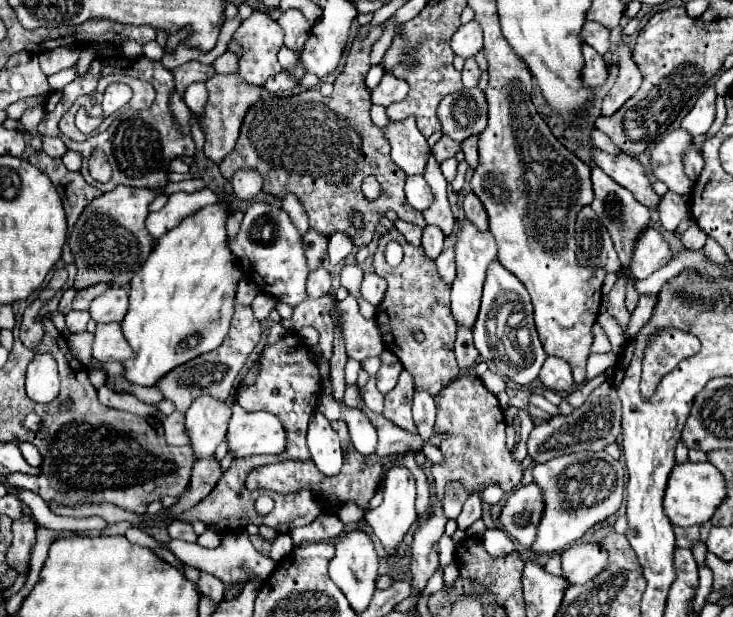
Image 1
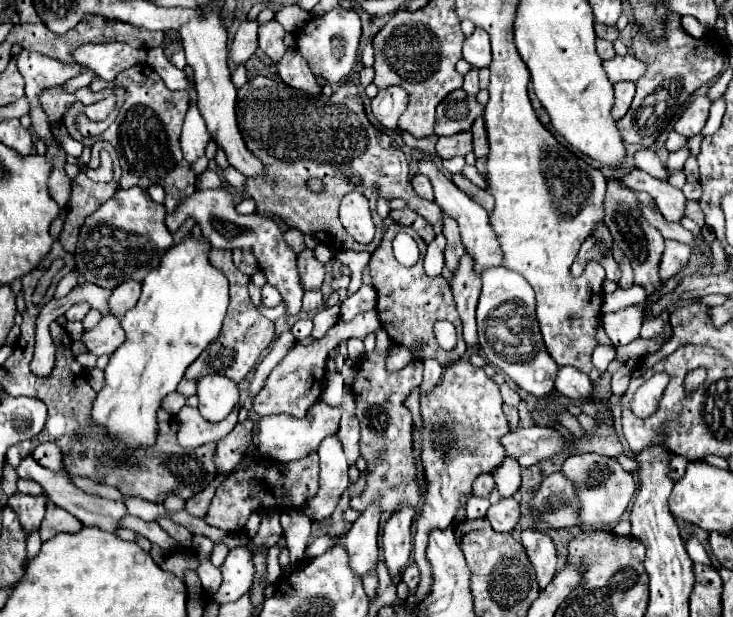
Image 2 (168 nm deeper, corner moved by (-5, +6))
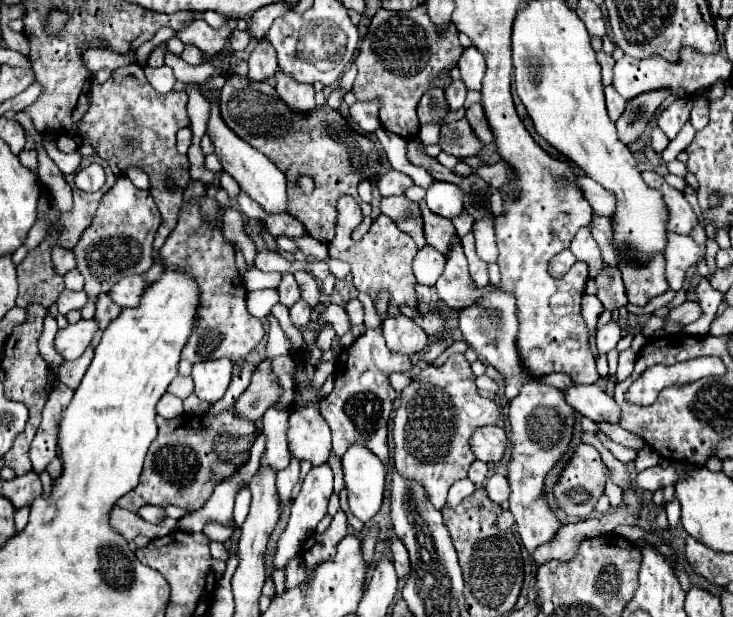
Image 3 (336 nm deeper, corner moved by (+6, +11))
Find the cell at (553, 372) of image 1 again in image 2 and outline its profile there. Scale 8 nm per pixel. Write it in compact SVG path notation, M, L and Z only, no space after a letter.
M564 366L558 370L556 390L570 400L584 400L584 398L588 400L594 396L596 388L586 374L582 374L580 370L576 370L572 366Z

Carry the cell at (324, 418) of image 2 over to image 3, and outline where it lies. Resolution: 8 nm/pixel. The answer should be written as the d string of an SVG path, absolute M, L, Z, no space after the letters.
M333 377L325 381L321 389L317 389L317 397L309 401L305 407L293 409L289 417L287 429L287 445L289 453L297 459L307 459L313 465L321 465L329 459L331 451L331 433L327 421L319 413L319 405L333 391Z

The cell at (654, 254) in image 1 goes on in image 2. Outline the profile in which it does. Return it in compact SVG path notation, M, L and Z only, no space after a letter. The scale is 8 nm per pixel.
M666 240L666 250L660 262L660 278L662 282L668 282L672 278L676 278L676 274L680 270L684 270L684 266L688 266L688 258L690 258L692 250L688 244L680 244L676 240Z

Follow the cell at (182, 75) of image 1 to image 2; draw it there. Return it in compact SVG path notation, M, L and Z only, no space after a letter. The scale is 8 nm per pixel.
M244 20L232 40L232 60L236 64L244 64L258 48L258 24L256 20L254 22L248 22Z

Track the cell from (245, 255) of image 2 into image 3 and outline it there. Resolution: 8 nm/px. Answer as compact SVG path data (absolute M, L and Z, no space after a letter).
M227 207L223 215L223 235L237 251L243 253L247 265L253 265L255 245L253 239L241 229L241 223L243 223L243 213L237 211L235 207Z

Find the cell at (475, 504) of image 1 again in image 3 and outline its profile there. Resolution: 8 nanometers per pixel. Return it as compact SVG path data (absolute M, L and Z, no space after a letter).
M475 461L475 463L469 467L469 479L475 483L475 487L481 487L487 475L489 475L489 467L487 467L487 463L483 463L483 461Z

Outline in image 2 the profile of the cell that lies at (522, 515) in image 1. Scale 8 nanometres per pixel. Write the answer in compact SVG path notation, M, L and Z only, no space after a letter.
M562 472L548 476L532 498L532 512L538 520L552 528L576 526L580 502L576 502L576 486Z

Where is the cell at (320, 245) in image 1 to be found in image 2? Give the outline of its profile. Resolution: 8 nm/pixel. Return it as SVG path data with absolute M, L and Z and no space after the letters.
M304 250L298 256L298 268L300 268L300 284L304 286L304 290L316 290L322 286L324 264L320 264L314 258L314 250Z

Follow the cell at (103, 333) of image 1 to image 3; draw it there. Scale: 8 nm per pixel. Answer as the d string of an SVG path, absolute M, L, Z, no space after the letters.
M81 319L57 333L55 349L59 351L59 355L63 355L63 359L77 359L91 345L97 331L99 325L95 319Z

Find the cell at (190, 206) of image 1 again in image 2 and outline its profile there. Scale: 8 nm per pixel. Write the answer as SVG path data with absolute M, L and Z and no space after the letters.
M218 188L218 190L196 190L190 198L184 200L184 204L180 204L176 208L174 214L166 216L166 226L170 232L176 232L178 226L186 220L186 218L194 218L200 228L204 238L214 246L214 248L226 248L226 250L234 250L234 248L244 248L244 250L252 250L258 258L260 270L266 274L268 284L278 288L278 292L284 298L284 306L286 306L286 314L288 316L296 316L302 308L302 296L304 290L300 286L300 278L298 278L298 270L296 270L296 254L294 250L284 242L282 232L278 228L278 224L268 218L262 216L258 212L250 214L250 216L242 216L236 212L234 204L232 204L232 196Z

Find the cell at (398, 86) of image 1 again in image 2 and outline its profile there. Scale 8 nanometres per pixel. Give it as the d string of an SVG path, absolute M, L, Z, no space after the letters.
M390 86L386 90L380 90L378 96L372 100L372 114L376 120L386 128L394 130L400 114L406 110L408 94L402 86Z

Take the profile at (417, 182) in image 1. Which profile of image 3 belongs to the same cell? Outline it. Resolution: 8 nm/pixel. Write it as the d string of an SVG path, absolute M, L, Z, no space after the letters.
M387 171L379 177L379 193L383 197L395 197L395 195L403 195L409 187L413 187L413 179L405 173L399 171Z

